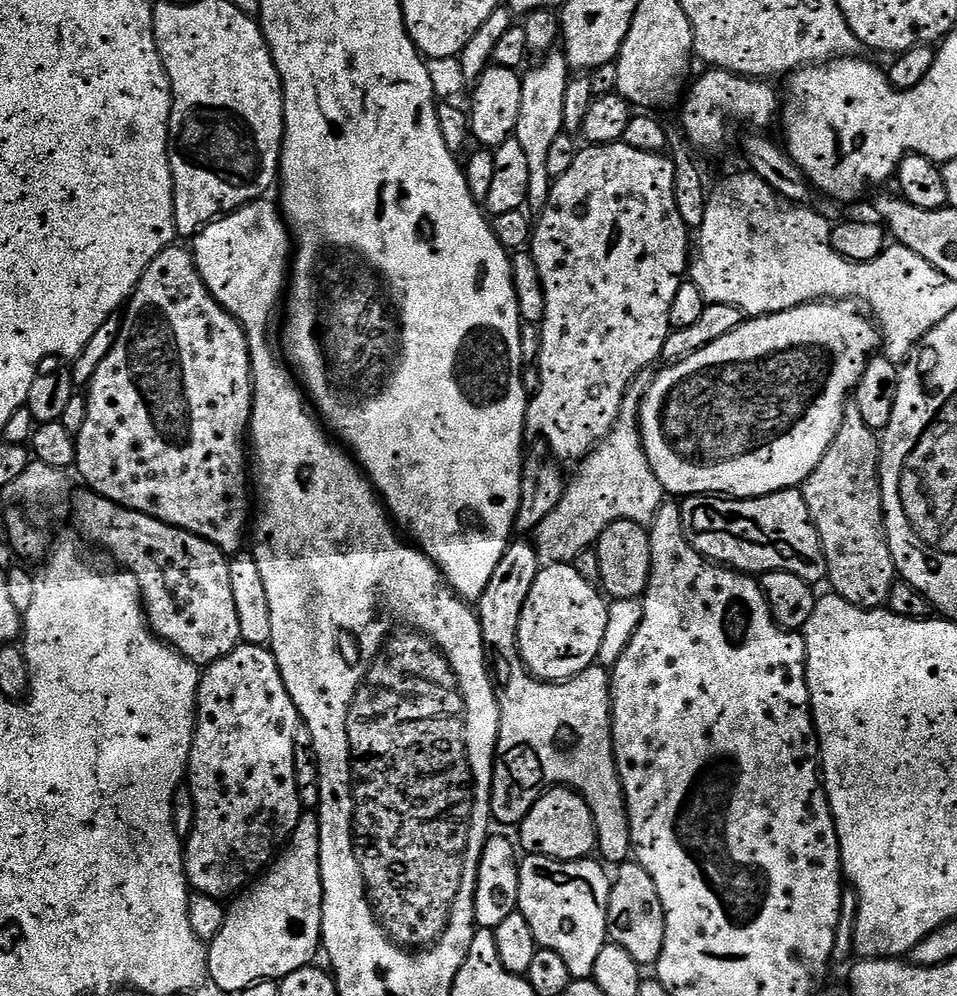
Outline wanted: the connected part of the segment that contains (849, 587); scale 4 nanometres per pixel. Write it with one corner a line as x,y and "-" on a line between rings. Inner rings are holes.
855,406
845,408
842,426
838,430
834,442
830,442
830,450
826,450
822,462
818,462
816,469
811,472
802,485
806,510
810,510
810,518
818,530
818,538
822,542
822,550
826,554
826,562
828,563
827,583
832,584
831,591
835,595
846,598
846,602
850,602
859,608
884,608
888,602
890,586
894,586
894,582
898,579
894,558
890,554
890,546
888,545
888,531
884,529
884,499
880,493
880,441
881,437
878,432
866,424
865,419
862,418

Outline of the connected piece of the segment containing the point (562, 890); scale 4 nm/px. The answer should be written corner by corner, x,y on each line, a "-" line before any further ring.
525,855
519,861
520,885
518,886
518,911
530,922
534,930
537,945
554,950
559,954
570,970
573,980
586,980
591,977
594,962
602,954
602,946
608,939
608,903
612,893
613,881
608,880
605,865
599,859
587,860
551,860
541,856

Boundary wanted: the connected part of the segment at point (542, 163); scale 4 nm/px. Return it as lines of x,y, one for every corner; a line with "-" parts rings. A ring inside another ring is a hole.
560,50
549,52
537,64
540,65
532,69
529,67
522,76
524,81
522,110
518,114
518,126
514,133
514,139
518,142
518,146
522,146
522,151
526,153
526,159
530,161
530,190
528,191
527,207
533,213
539,214
544,211
548,195
552,193
554,182
550,178
550,174
546,174
546,162
548,162
550,146
553,144
554,138
558,138
564,132
562,105
566,99
570,69
568,59

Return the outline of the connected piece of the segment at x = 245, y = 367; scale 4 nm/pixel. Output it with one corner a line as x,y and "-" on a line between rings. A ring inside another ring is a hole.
173,246
162,250
162,254
158,254
158,258
150,262
146,274
142,274
138,286
132,291
132,296
122,312
120,333
113,349
102,359
92,380
86,385
86,422
82,422
82,430
75,433
74,472
88,483
85,485
91,491
110,502
141,512
150,518
158,518
195,536
201,536
206,542
218,546
225,554
239,553
243,544
245,547
246,533
250,528
250,468
246,463
246,437
252,422
253,395
252,358
248,354
248,338
244,334
244,328
210,294
204,279
200,277
196,257
189,249
187,252
184,248

